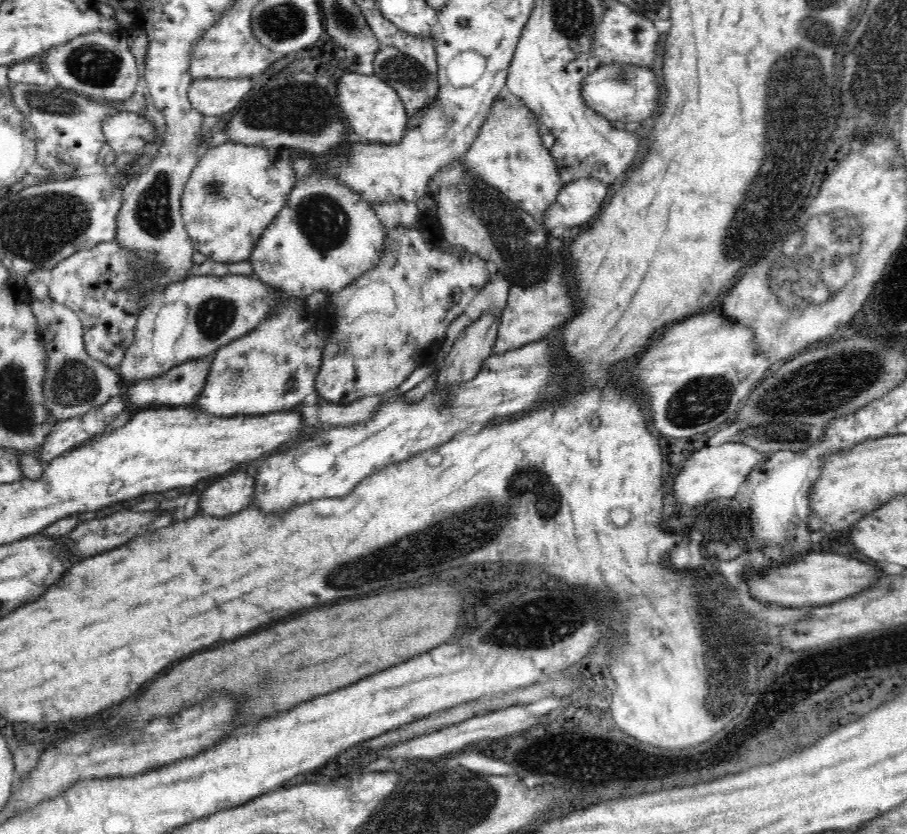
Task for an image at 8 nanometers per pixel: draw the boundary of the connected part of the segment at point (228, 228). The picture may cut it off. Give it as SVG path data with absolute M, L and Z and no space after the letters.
M224 143L205 148L201 152L198 164L185 184L180 202L184 227L190 235L192 245L208 259L221 264L249 261L252 248L258 244L268 224L286 206L297 180L291 160L280 157L279 151L276 156L270 157L266 149L265 146Z

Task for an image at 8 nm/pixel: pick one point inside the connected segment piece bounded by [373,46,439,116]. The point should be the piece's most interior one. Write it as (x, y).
(417, 88)

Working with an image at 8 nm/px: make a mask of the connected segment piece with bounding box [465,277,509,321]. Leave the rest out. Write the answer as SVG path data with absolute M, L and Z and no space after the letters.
M506 277L488 281L483 289L476 293L470 301L469 307L465 310L473 321L478 320L482 314L486 314L490 308L503 309L507 305L509 297L509 282Z

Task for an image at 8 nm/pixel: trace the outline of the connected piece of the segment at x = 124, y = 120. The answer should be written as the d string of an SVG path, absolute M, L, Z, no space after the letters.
M118 110L108 116L102 124L102 132L116 154L154 153L157 154L157 134L154 125L146 121L142 113Z

